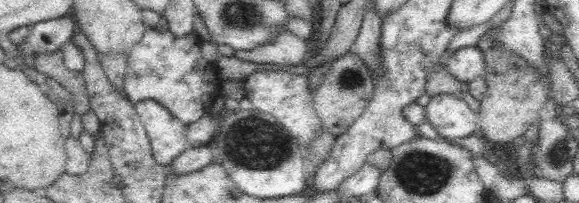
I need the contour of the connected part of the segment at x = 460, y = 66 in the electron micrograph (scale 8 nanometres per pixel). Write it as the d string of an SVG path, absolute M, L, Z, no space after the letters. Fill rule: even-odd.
M468 46L450 54L447 68L453 78L460 83L470 83L470 80L485 75L486 61L480 49Z

